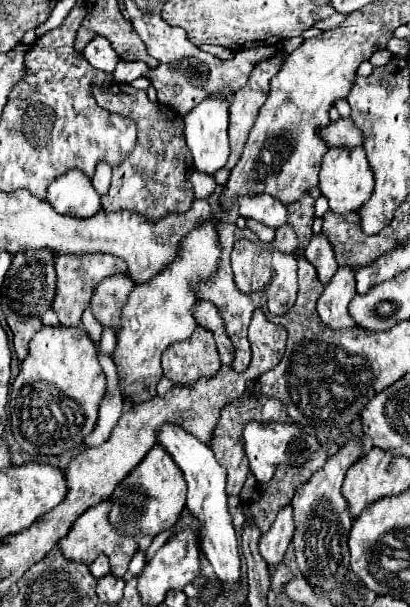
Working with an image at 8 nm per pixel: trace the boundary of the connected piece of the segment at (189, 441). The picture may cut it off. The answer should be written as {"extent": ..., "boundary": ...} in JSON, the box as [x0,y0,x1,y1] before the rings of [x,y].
{"extent":[156,422,240,586],"boundary":[[[166,422],[158,434],[156,442],[172,456],[172,460],[182,470],[188,482],[188,500],[186,508],[202,522],[200,526],[200,540],[204,556],[210,560],[216,576],[224,586],[234,586],[240,582],[240,556],[238,556],[238,540],[232,526],[232,516],[228,514],[226,504],[226,470],[216,462],[214,452],[210,446],[202,444],[196,436],[188,434],[184,428],[176,426],[174,422]]]}

